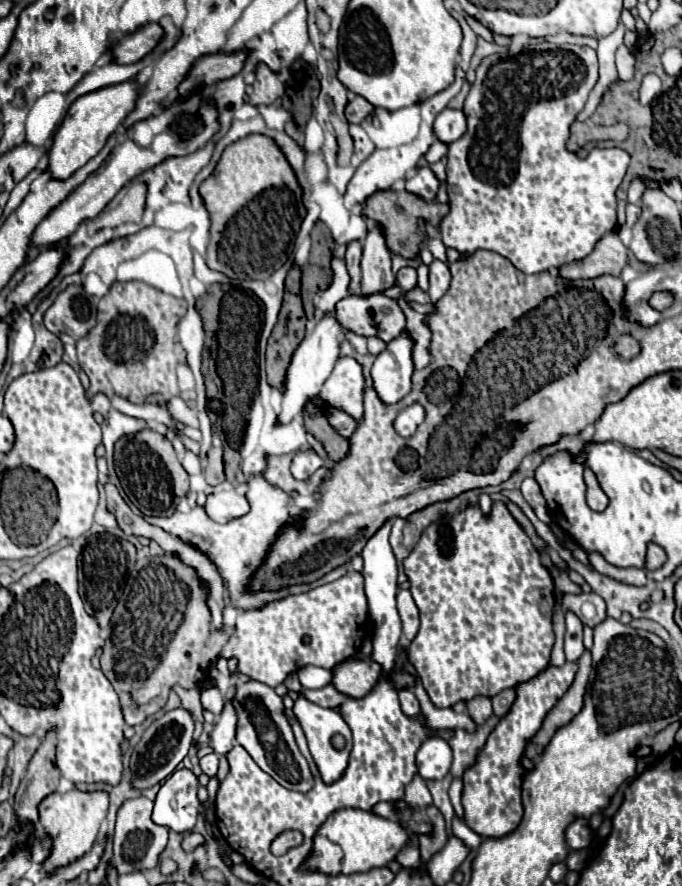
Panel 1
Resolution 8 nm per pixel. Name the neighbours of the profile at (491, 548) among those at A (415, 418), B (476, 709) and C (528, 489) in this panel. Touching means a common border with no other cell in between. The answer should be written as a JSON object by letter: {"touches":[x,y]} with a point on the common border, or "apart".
{"A":"apart","B":{"touches":[477,696]},"C":"apart"}

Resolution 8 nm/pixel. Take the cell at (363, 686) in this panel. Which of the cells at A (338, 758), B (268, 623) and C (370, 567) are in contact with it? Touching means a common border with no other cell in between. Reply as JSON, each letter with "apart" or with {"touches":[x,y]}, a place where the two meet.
{"A":"apart","B":{"touches":[341,663]},"C":{"touches":[378,663]}}

